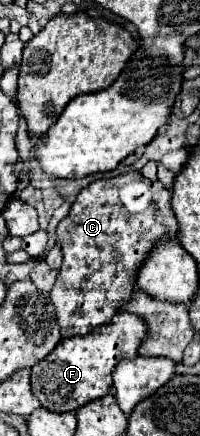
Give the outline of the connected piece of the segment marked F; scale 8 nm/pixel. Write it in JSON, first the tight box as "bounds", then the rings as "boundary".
{"bounds":[32,312,146,412],"boundary":[[[118,312],[108,324],[94,328],[86,336],[72,336],[38,364],[32,366],[32,394],[50,412],[74,412],[84,404],[108,394],[112,386],[112,368],[124,358],[136,358],[138,346],[146,336],[146,322],[140,316]]]}

